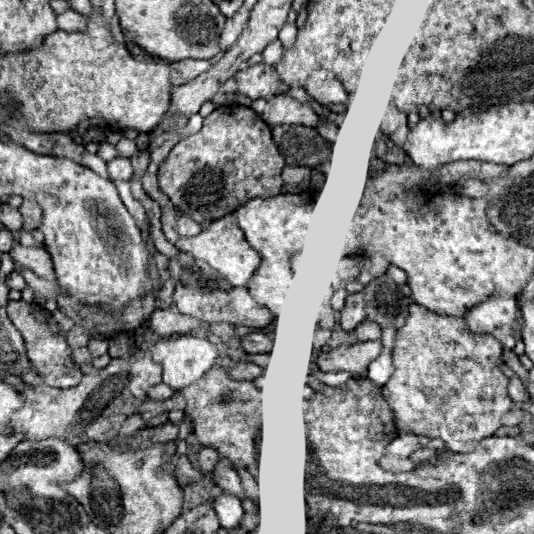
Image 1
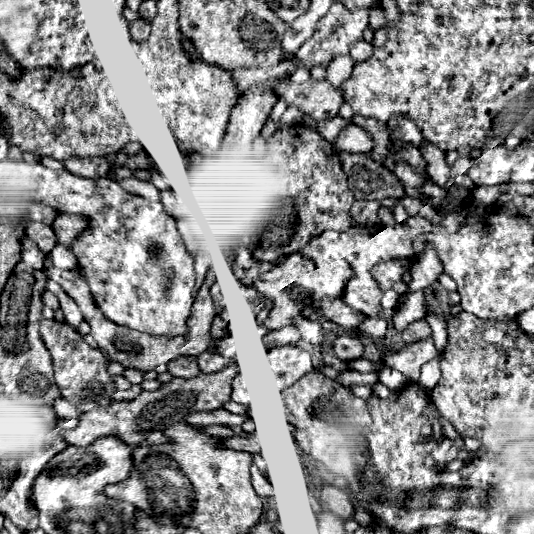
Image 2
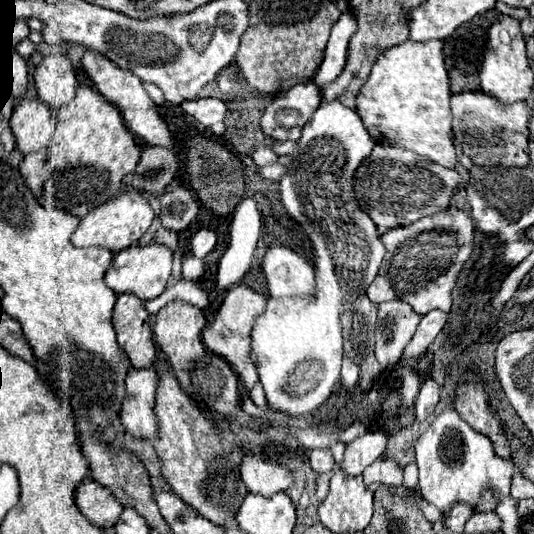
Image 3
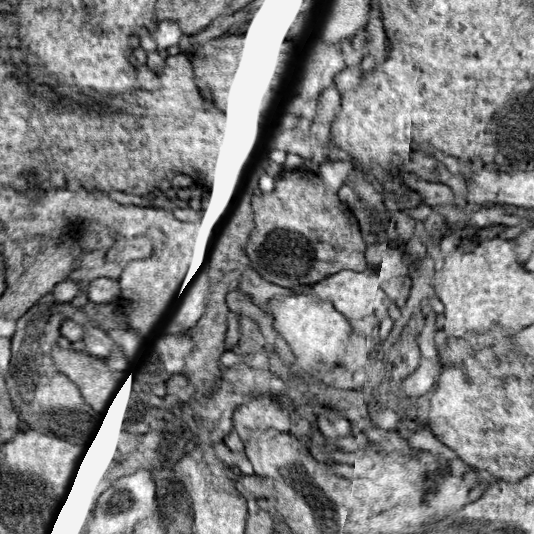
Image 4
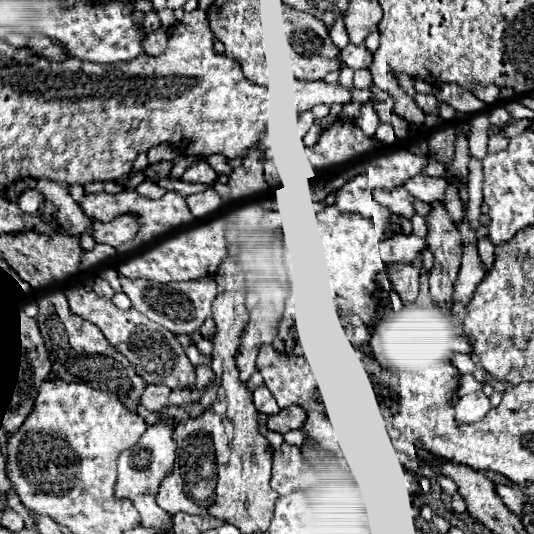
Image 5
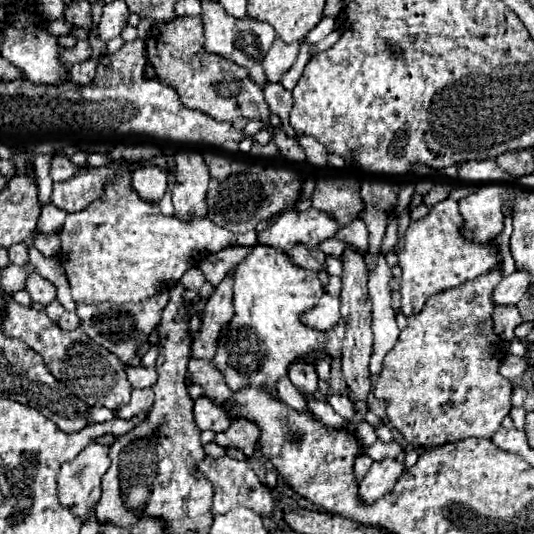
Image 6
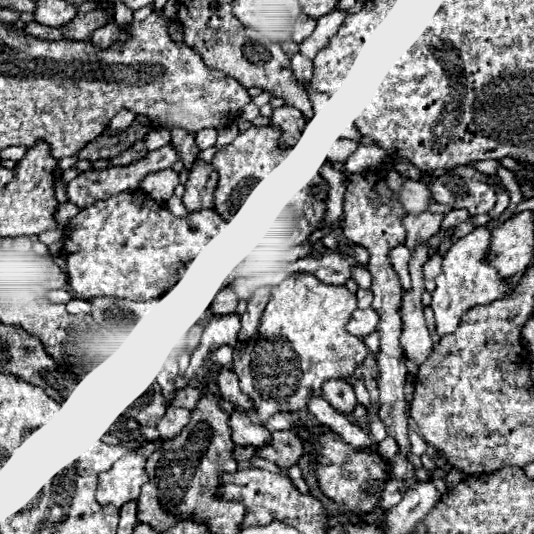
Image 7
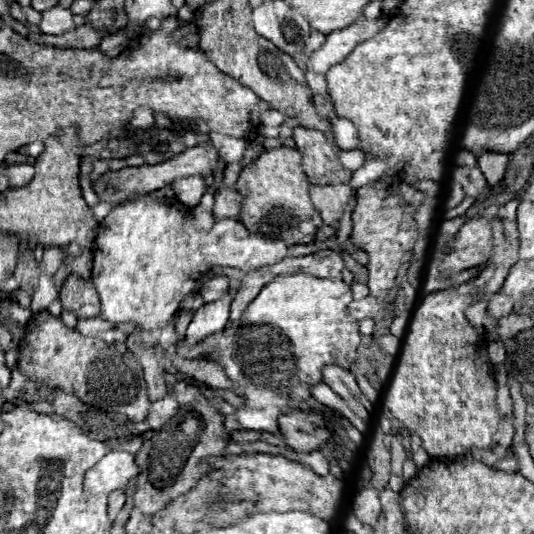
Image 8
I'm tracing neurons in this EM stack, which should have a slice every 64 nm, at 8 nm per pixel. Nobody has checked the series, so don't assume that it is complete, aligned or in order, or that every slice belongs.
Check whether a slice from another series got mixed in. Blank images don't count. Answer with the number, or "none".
3

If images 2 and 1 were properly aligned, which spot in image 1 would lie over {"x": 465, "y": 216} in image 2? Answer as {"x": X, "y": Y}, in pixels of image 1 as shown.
{"x": 412, "y": 201}

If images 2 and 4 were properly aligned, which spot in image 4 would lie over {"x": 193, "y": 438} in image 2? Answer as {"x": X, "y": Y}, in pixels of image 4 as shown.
{"x": 199, "y": 477}

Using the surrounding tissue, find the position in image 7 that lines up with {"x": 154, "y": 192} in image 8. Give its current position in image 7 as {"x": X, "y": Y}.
{"x": 126, "y": 192}

